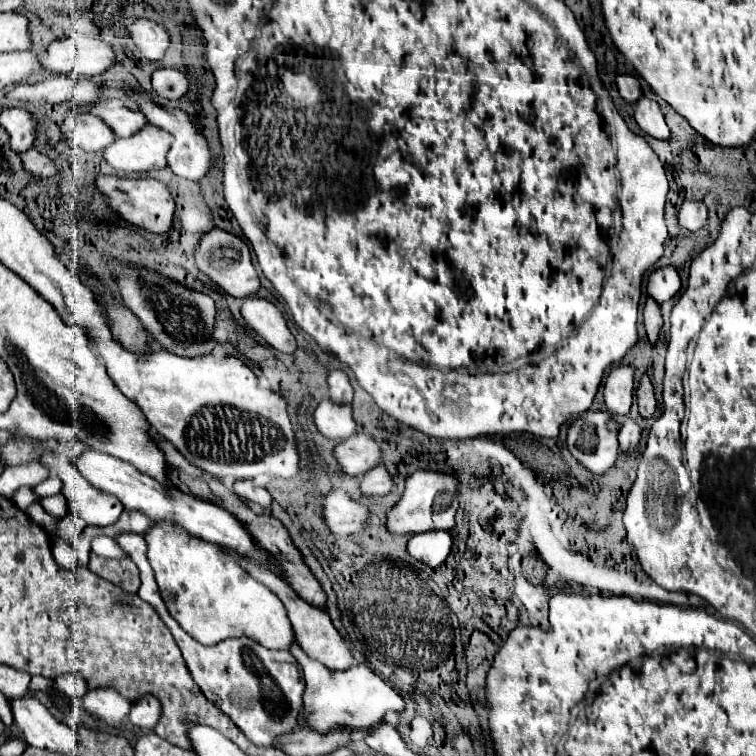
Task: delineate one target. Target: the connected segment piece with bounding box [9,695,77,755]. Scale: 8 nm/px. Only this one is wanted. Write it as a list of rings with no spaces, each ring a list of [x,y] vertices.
[[[27,695],[21,699],[9,699],[9,705],[13,711],[15,725],[21,729],[29,745],[55,753],[75,753],[75,731],[67,723],[57,721],[39,699]]]

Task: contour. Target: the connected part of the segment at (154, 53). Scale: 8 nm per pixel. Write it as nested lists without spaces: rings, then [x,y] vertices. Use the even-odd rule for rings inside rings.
[[[141,17],[133,25],[129,25],[129,31],[131,31],[131,39],[137,45],[139,53],[143,57],[147,57],[149,61],[163,59],[165,51],[171,45],[171,37],[169,37],[165,25],[151,21],[147,17]]]

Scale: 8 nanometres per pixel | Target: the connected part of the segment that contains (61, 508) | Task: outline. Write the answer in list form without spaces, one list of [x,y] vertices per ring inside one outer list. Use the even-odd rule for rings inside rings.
[[[55,495],[55,497],[43,497],[39,501],[43,505],[43,509],[55,517],[65,517],[69,513],[69,507],[65,507],[65,497],[63,495]]]

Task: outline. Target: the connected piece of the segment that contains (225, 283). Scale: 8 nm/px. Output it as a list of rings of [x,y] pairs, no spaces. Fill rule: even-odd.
[[[211,229],[209,233],[205,233],[197,245],[197,253],[195,253],[195,261],[197,267],[213,281],[217,283],[223,291],[227,291],[233,297],[249,297],[253,293],[259,291],[261,281],[259,275],[253,267],[251,261],[251,251],[247,247],[247,241],[235,233],[229,233],[225,229]]]

